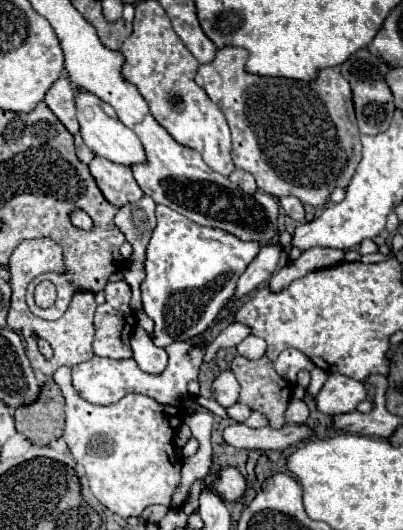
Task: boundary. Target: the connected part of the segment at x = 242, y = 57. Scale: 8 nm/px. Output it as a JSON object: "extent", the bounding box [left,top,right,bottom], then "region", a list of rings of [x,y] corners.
{"extent":[195,48,361,208],"region":[[[221,48],[213,62],[201,64],[195,82],[207,92],[207,96],[223,110],[233,138],[233,162],[235,168],[247,170],[255,176],[261,192],[271,196],[295,196],[303,204],[313,208],[323,206],[335,188],[347,188],[355,168],[361,160],[359,128],[353,110],[351,86],[335,70],[325,68],[313,82],[299,82],[287,78],[267,78],[245,72],[247,50],[245,48]]]}

